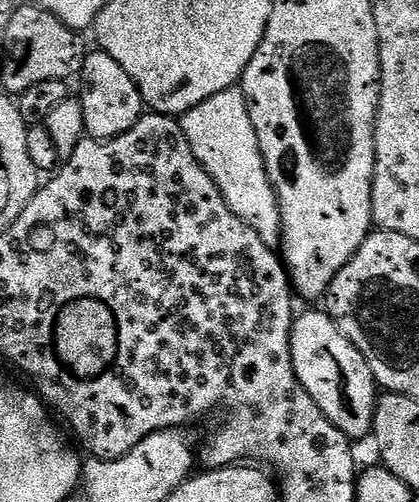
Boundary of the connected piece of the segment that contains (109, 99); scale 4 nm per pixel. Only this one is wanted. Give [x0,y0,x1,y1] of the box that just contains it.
[78,48,145,140]

